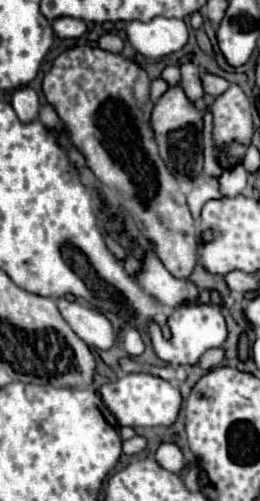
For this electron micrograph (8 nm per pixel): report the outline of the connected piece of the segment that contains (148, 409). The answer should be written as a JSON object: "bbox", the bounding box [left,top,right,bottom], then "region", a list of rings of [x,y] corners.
{"bbox":[100,373,182,427],"region":[[[128,373],[118,381],[104,385],[100,389],[100,395],[106,407],[118,419],[118,423],[128,427],[156,427],[156,425],[168,427],[176,421],[182,403],[182,395],[178,387],[152,373]]]}

